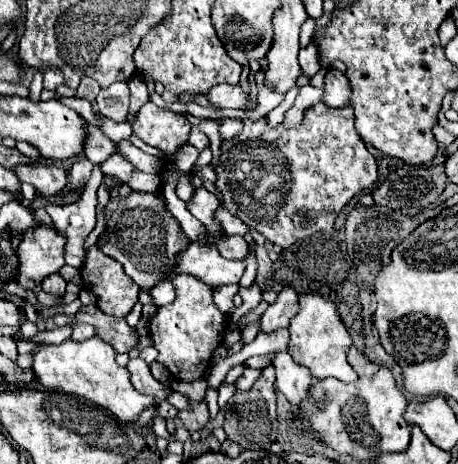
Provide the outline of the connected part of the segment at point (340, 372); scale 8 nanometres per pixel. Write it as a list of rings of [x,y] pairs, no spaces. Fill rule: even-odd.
[[[315,294],[301,296],[299,304],[301,304],[299,314],[289,324],[291,342],[287,352],[293,356],[297,364],[307,366],[311,374],[319,380],[335,376],[337,380],[343,380],[343,382],[355,382],[357,374],[351,368],[351,364],[347,364],[347,348],[351,348],[351,338],[337,314],[335,304]]]

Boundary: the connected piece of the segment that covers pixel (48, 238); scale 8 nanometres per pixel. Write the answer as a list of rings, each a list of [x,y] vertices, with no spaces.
[[[45,224],[29,230],[19,244],[19,272],[15,274],[15,282],[21,288],[33,290],[45,276],[59,272],[65,264],[63,246],[65,238]]]

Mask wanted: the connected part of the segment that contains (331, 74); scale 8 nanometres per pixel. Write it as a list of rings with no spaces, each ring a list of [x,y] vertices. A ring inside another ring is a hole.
[[[331,68],[325,74],[325,86],[323,86],[323,102],[327,106],[347,106],[349,104],[349,96],[351,96],[351,84],[347,80],[347,76],[337,70]]]

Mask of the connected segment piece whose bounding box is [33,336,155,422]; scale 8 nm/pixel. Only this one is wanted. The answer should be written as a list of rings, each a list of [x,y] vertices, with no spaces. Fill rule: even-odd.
[[[97,336],[85,340],[85,342],[73,342],[65,340],[63,344],[41,344],[33,350],[33,370],[37,374],[37,380],[47,390],[61,390],[65,394],[75,394],[81,398],[91,400],[97,406],[107,408],[113,412],[121,422],[133,422],[141,412],[145,412],[149,406],[155,404],[151,396],[139,394],[131,380],[127,368],[121,368],[115,362],[115,350],[99,340]]]

